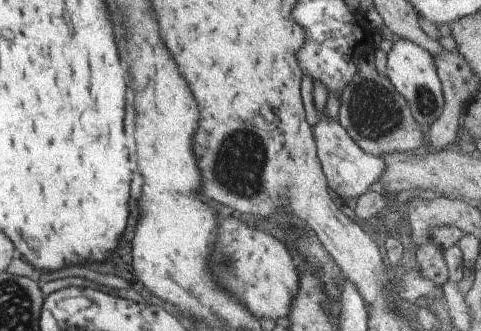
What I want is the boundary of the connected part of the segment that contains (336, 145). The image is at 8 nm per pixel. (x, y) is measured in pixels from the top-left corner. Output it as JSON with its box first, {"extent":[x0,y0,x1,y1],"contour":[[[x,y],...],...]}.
{"extent":[311,108,384,201],"contour":[[[325,108],[318,111],[319,119],[311,128],[317,143],[317,156],[321,163],[329,187],[336,189],[337,194],[345,201],[347,197],[358,199],[362,193],[370,191],[369,186],[379,181],[384,172],[384,160],[362,151],[362,148],[350,137],[346,128],[338,121],[326,115]]]}

